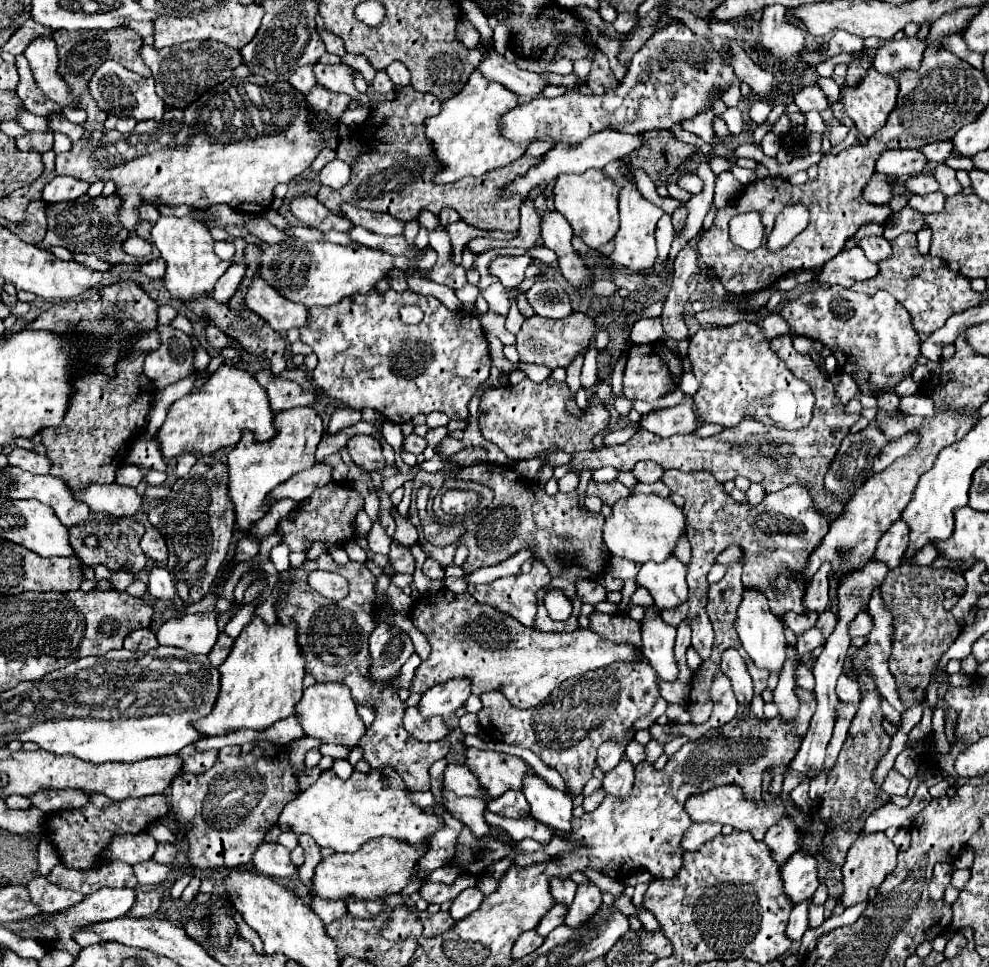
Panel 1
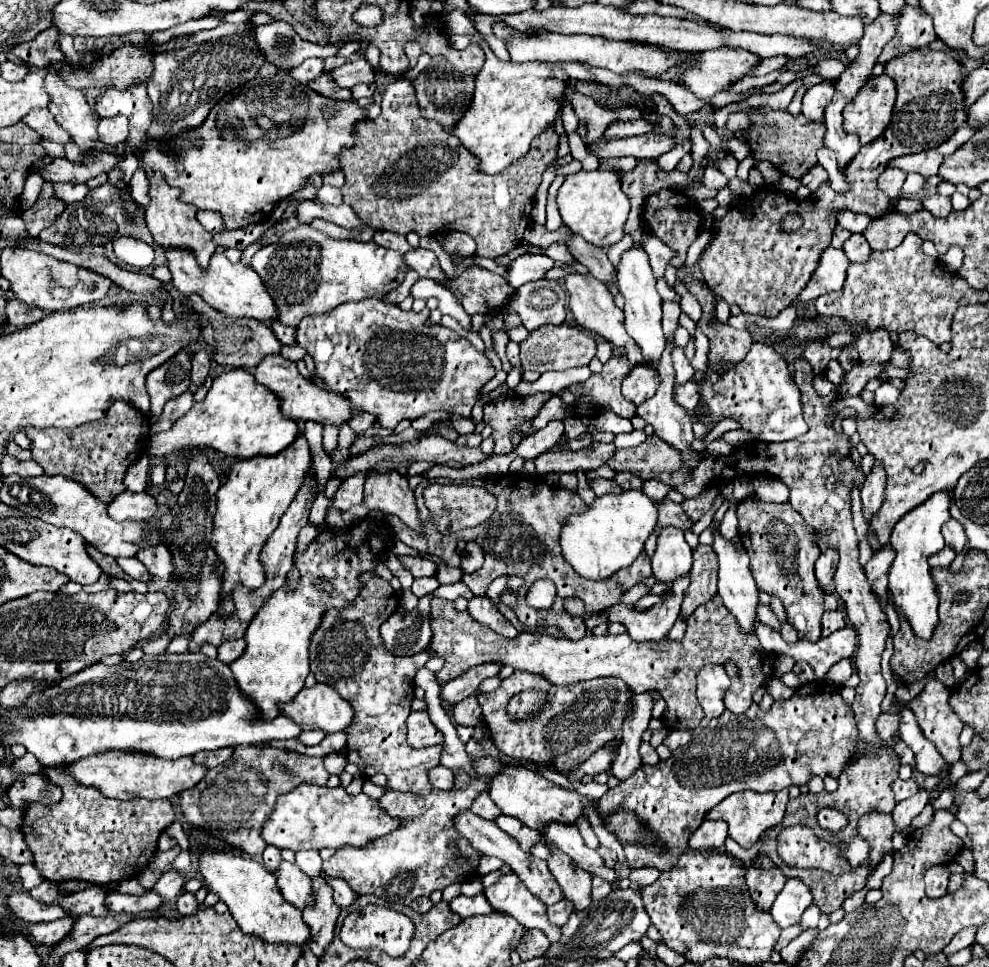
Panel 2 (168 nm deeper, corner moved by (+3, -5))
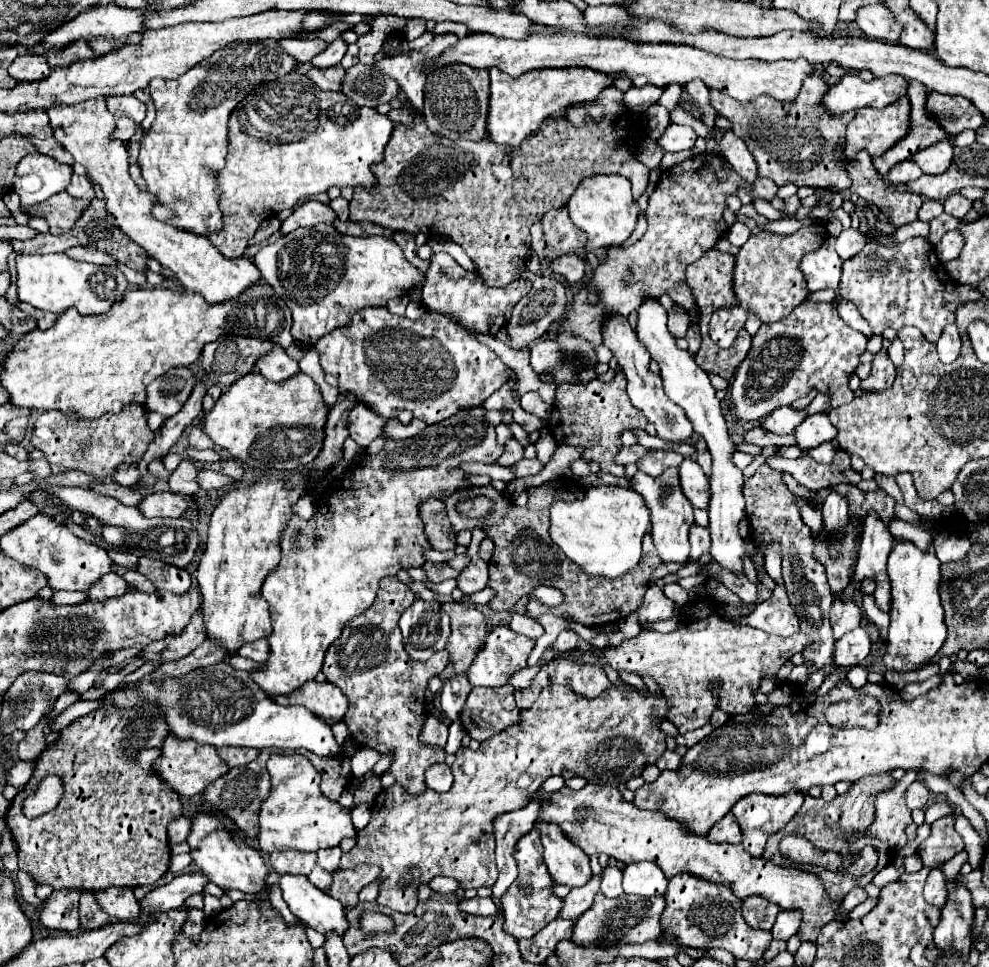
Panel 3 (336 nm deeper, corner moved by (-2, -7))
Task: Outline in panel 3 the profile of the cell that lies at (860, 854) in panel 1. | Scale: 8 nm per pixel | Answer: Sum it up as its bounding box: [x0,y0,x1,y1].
[867,772,917,846]

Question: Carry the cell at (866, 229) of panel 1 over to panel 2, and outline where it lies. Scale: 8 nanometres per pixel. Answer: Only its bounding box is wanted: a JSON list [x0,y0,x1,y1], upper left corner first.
[838,210,870,232]

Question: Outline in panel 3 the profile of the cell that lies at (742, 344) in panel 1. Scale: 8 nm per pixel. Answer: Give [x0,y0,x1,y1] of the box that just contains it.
[793,414,837,448]

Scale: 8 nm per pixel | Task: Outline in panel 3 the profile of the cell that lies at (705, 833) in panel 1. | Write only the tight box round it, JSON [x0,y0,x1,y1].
[707,814,741,844]

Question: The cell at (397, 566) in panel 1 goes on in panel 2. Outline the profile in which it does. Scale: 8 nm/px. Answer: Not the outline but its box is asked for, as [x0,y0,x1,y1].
[400,556,438,578]

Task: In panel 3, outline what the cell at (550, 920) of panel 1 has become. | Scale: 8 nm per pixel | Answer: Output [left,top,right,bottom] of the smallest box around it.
[559,876,601,920]

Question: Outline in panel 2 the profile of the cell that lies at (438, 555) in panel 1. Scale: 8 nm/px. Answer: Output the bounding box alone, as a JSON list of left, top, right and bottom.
[426,476,652,640]

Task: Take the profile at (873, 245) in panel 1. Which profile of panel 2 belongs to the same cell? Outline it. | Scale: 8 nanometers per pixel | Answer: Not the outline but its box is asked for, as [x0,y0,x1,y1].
[842,234,872,262]

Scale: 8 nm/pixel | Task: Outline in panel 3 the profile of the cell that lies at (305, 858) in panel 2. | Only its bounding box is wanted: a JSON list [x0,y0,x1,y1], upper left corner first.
[317,846,343,872]

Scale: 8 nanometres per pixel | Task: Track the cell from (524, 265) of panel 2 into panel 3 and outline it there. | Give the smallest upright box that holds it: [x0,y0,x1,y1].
[549,254,587,282]

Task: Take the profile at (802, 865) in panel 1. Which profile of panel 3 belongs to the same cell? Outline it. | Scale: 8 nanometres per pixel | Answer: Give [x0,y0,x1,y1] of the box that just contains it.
[771,910,801,940]

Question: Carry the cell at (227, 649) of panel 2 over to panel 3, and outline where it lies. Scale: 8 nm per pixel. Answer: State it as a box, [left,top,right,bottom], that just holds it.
[239,638,269,662]

